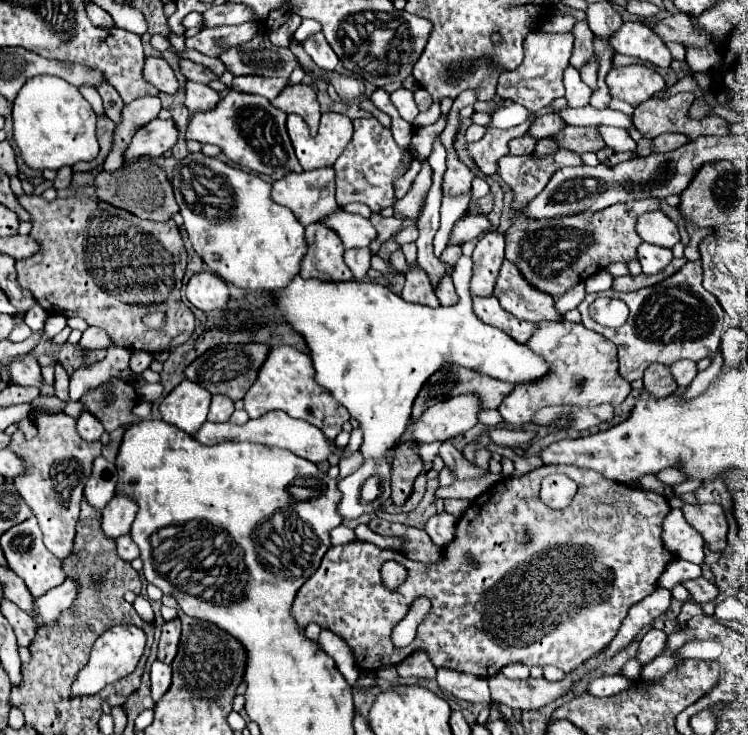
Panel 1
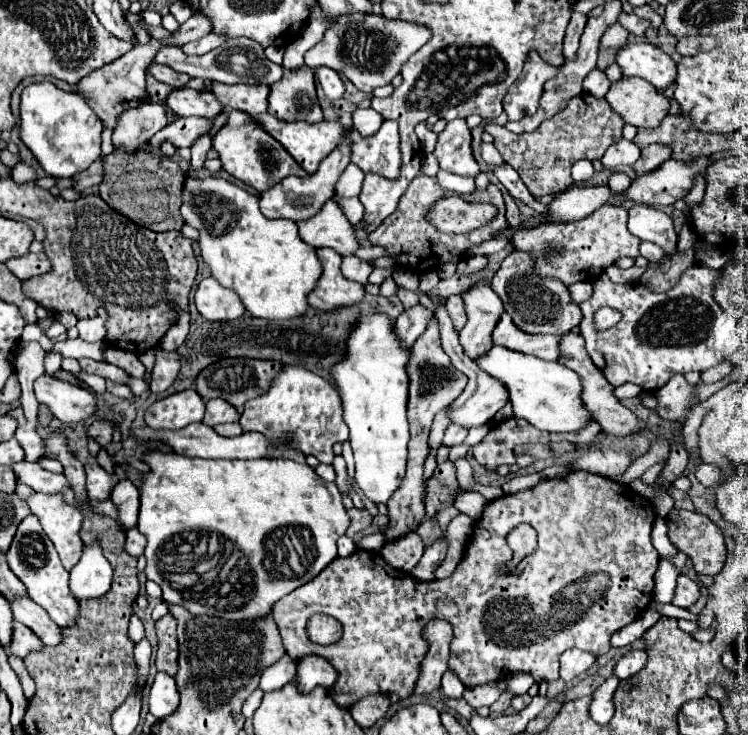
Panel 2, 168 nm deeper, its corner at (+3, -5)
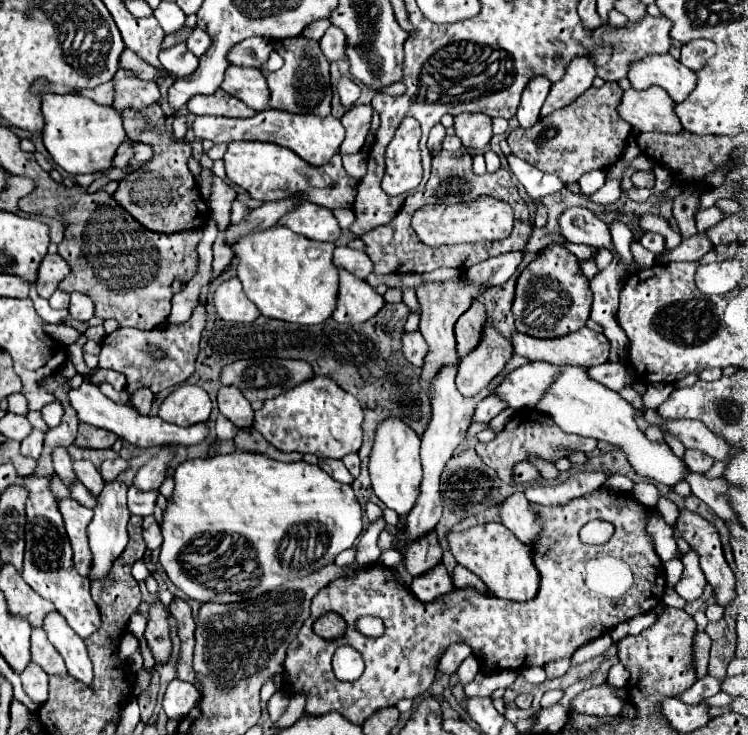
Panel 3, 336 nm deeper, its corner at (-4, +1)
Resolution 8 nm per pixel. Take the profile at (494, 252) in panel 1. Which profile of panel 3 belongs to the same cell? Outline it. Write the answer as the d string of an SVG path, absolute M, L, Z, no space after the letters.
M487 318L477 348L461 358L457 372L457 390L463 396L475 396L491 382L491 378L495 378L505 368L511 358L511 342Z

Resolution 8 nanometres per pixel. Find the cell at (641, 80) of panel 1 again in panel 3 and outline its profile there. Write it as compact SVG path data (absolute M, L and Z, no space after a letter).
M629 88L617 108L619 116L639 132L681 132L683 126L675 114L675 102L663 88L647 88L643 92Z

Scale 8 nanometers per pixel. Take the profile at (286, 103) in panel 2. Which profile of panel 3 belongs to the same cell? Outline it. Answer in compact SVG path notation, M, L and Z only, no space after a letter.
M305 36L287 38L275 44L275 50L283 56L285 64L281 70L271 72L267 76L267 84L271 90L269 108L293 112L293 114L331 114L331 82L329 82L329 62L319 50L319 42L307 40Z

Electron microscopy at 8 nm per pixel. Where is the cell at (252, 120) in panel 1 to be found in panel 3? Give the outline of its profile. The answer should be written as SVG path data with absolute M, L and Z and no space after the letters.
M231 142L225 152L225 170L227 178L241 188L245 188L253 198L269 202L287 198L293 194L305 194L309 202L321 204L331 210L339 208L353 208L355 202L355 180L343 170L341 156L335 154L329 164L317 168L313 164L307 164L303 158L295 156L289 148L281 148L279 144L271 142Z

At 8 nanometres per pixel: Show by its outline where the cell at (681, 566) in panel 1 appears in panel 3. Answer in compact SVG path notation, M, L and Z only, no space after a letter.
M653 510L653 516L647 524L647 532L651 532L653 540L655 540L655 550L659 554L659 558L663 562L667 560L673 560L675 558L675 552L679 552L677 548L677 542L675 542L675 536L673 536L673 526L669 526L657 510Z

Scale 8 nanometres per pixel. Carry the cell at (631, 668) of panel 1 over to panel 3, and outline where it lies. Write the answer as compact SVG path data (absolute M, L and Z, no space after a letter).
M603 682L589 690L583 690L573 702L571 710L591 716L619 716L623 710L623 698L619 696L619 688Z

